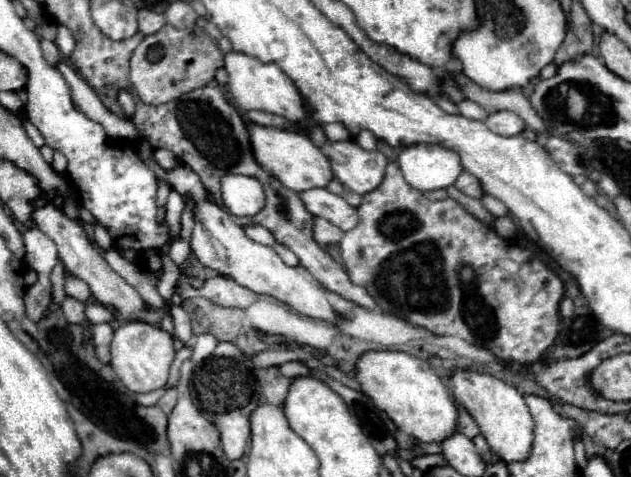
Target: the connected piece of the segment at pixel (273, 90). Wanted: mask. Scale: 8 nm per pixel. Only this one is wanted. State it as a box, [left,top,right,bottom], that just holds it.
[225,52,307,122]

